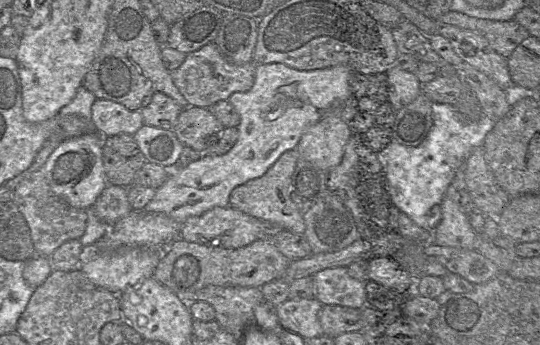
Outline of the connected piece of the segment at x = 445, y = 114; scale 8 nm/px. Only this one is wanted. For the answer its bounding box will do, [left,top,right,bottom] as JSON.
[377,103,497,230]

